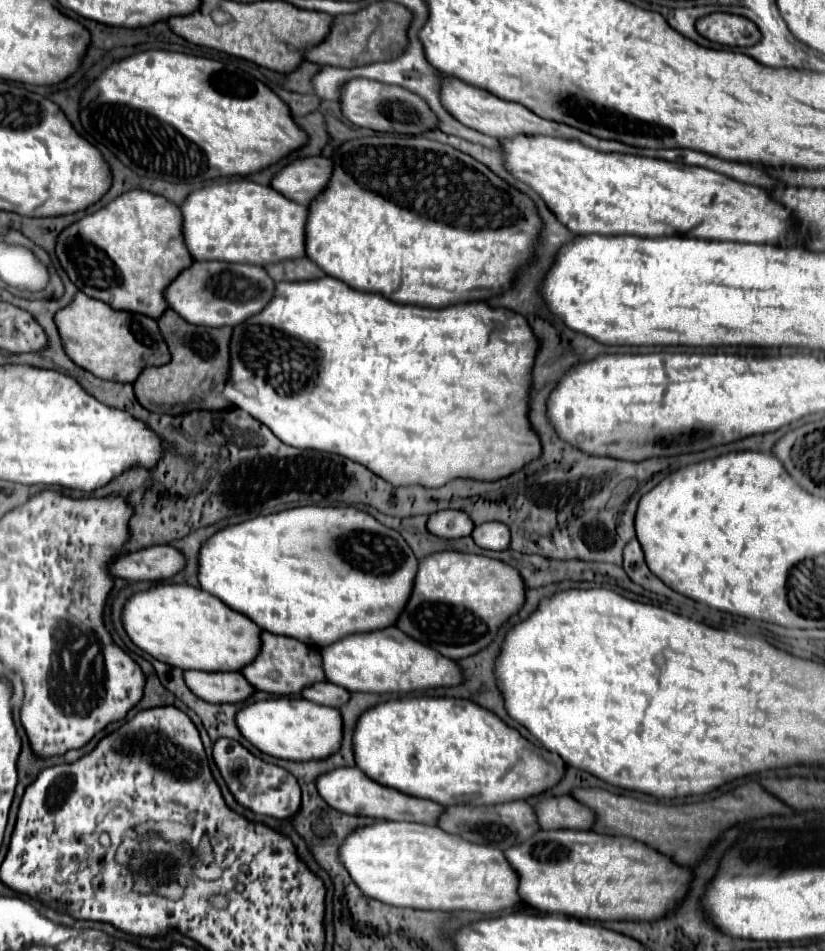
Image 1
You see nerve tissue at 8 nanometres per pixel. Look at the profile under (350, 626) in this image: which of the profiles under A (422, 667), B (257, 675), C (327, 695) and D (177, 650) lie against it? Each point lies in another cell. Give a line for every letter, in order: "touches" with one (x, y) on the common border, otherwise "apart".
A: touches (356, 632)
B: touches (291, 637)
C: apart
D: touches (231, 607)

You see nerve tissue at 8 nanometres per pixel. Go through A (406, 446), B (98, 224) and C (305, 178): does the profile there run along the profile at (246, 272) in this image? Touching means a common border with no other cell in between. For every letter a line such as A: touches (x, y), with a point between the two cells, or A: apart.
A: touches (260, 310)
B: touches (171, 280)
C: apart

